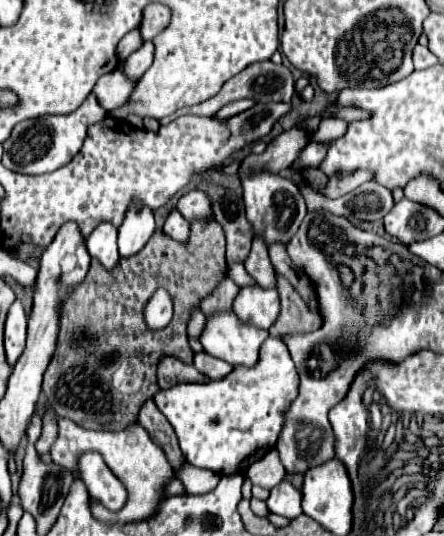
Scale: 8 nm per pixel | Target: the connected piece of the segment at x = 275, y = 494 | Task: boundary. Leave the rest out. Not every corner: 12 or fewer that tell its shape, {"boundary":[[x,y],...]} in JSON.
{"boundary":[[284,479],[271,489],[270,513],[302,515],[302,491]]}

